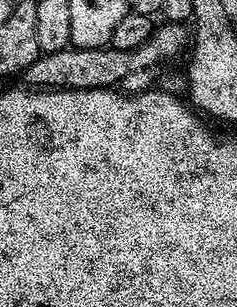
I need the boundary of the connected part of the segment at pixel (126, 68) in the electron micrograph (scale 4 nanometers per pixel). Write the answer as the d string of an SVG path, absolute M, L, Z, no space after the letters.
M162 21L155 26L154 32L140 45L131 51L116 49L112 46L97 47L96 49L80 49L71 46L65 51L47 51L39 54L32 65L24 72L29 86L34 89L61 89L71 91L72 89L96 89L97 87L117 88L128 77L128 73L136 73L136 69L158 67L165 59L178 55L182 50L187 50L192 35L181 23Z

